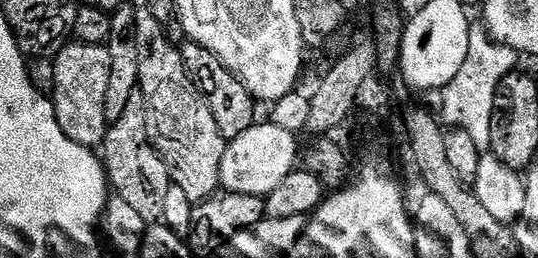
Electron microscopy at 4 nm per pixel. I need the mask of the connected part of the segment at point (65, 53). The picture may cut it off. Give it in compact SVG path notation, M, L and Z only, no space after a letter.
M69 41L52 59L52 64L54 65L54 89L50 98L62 133L66 133L70 141L78 141L78 145L99 148L110 126L106 121L106 88L110 85L110 53L107 46L99 47Z

